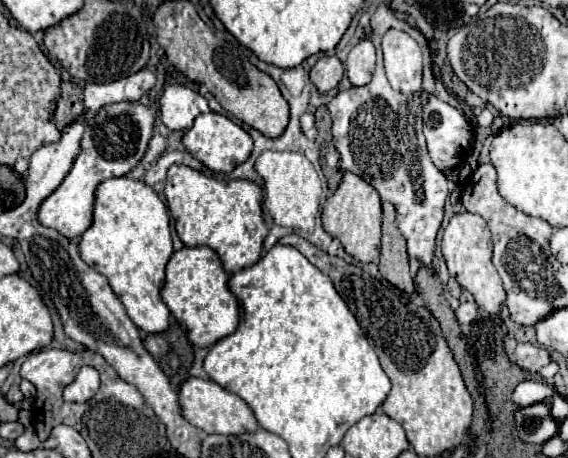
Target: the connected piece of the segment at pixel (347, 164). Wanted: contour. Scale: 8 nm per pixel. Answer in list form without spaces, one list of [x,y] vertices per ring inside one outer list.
[[[378,55],[378,65],[372,81],[366,87],[360,89],[346,89],[340,91],[330,103],[330,115],[332,115],[332,135],[334,135],[334,145],[340,153],[340,167],[344,171],[352,171],[360,175],[366,183],[370,183],[378,193],[380,199],[390,201],[396,207],[396,221],[398,229],[404,235],[408,243],[408,255],[420,259],[424,265],[430,265],[432,255],[434,255],[434,239],[436,233],[442,225],[444,217],[444,201],[449,195],[446,187],[446,177],[442,171],[438,171],[426,151],[426,141],[422,135],[422,109],[428,101],[426,95],[414,93],[414,95],[404,95],[400,91],[392,91],[388,85],[388,79],[384,77],[384,67],[382,67],[382,55]]]

